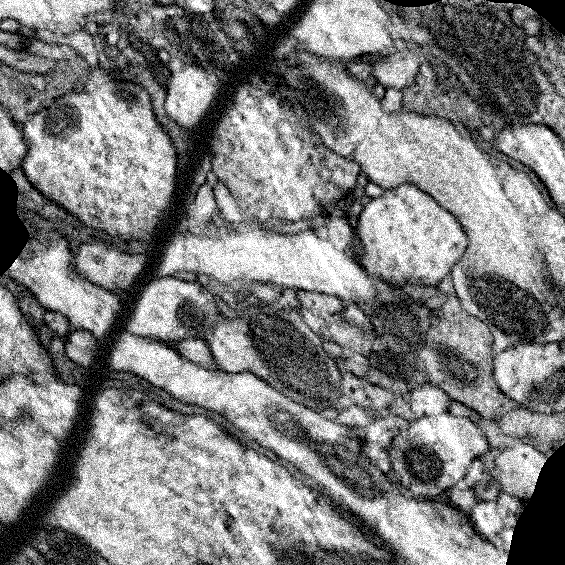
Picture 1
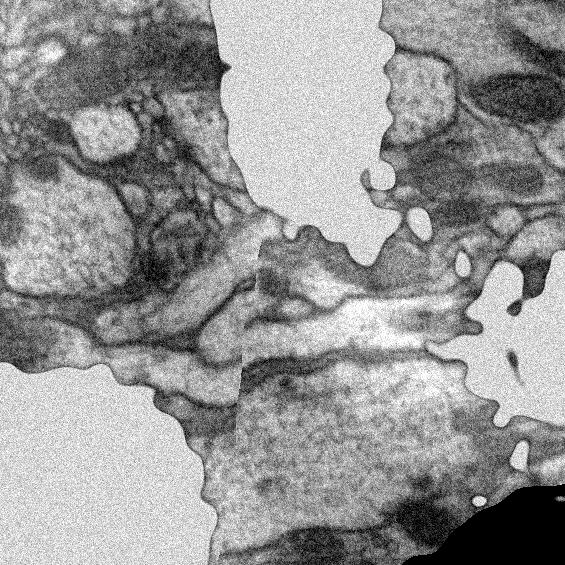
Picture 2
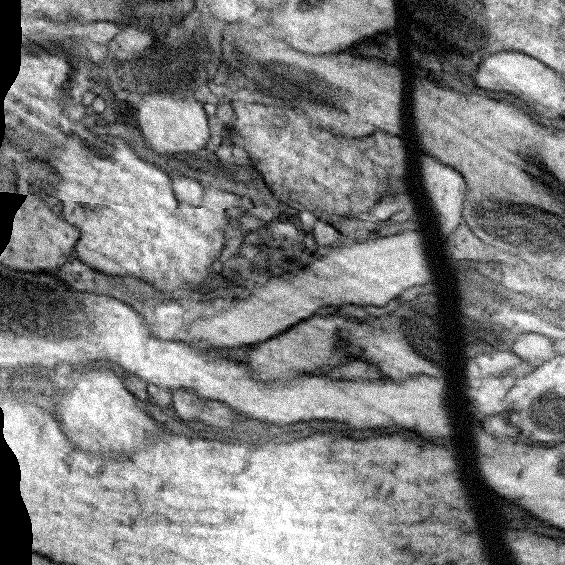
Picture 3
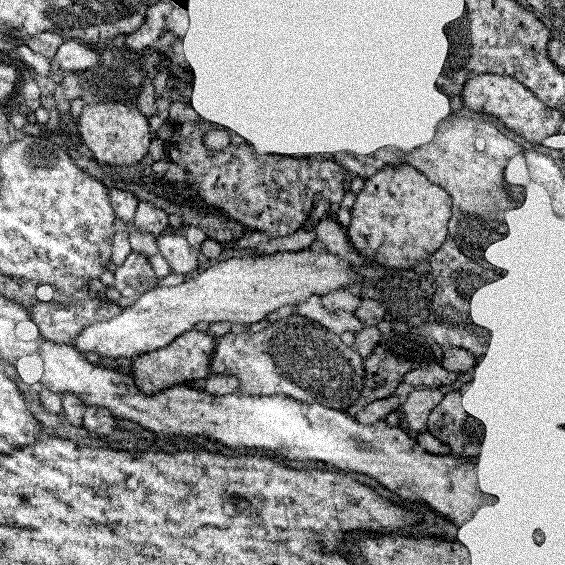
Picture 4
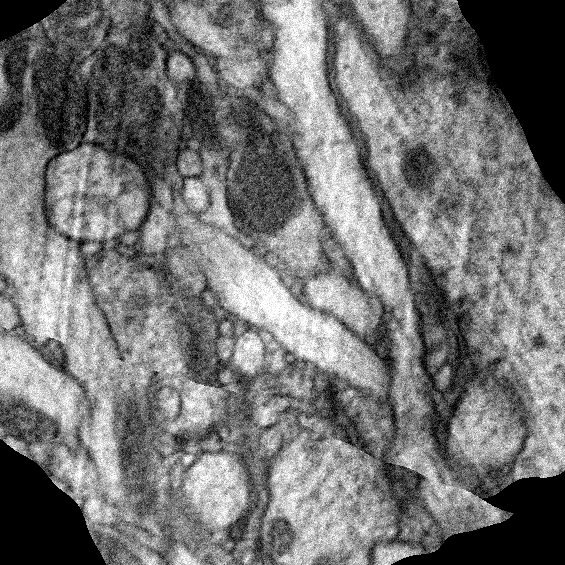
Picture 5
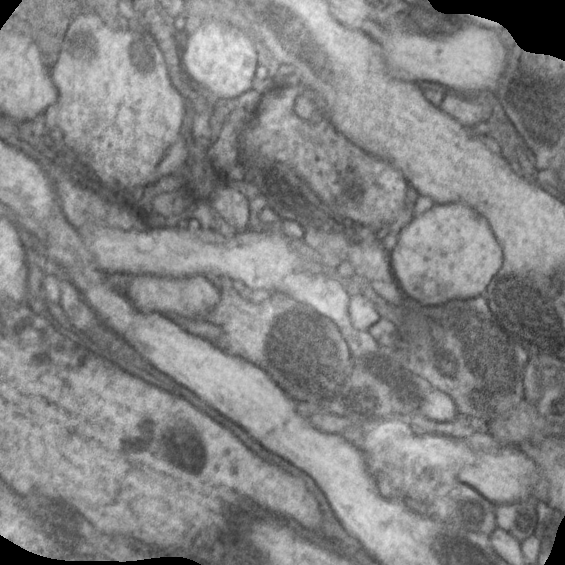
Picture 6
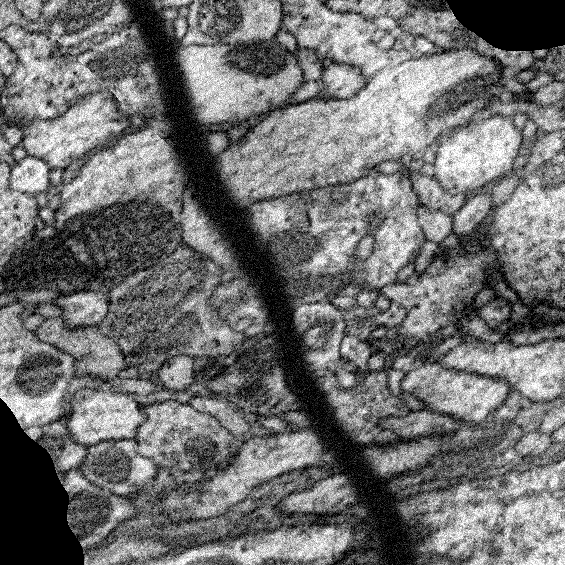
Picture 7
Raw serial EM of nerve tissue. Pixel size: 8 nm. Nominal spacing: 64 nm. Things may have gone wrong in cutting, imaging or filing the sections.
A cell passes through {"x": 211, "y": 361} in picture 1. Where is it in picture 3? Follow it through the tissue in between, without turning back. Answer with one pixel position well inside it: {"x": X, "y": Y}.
{"x": 353, "y": 370}

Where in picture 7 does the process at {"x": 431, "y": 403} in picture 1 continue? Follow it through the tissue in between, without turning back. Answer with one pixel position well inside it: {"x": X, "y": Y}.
{"x": 175, "y": 375}

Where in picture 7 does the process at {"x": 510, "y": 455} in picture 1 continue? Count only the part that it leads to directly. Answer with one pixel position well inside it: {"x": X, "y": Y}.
{"x": 95, "y": 417}

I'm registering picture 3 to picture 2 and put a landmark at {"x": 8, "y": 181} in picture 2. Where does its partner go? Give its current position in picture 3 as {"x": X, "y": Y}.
{"x": 62, "y": 152}

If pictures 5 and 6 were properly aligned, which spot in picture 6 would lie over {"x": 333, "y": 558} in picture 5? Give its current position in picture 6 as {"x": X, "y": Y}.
{"x": 86, "y": 68}

